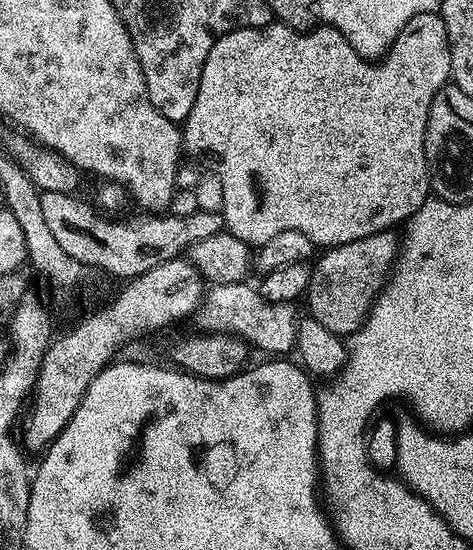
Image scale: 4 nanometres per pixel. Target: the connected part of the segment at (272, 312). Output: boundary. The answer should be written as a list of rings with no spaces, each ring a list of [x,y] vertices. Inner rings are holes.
[[[251,283],[213,284],[202,302],[204,312],[203,327],[216,332],[230,332],[243,337],[255,349],[261,348],[264,354],[288,354],[296,348],[298,334],[298,313],[295,303],[271,304],[259,287]]]

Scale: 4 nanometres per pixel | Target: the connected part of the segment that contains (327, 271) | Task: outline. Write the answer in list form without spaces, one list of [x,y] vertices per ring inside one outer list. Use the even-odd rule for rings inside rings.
[[[389,230],[367,235],[321,253],[313,263],[306,293],[309,317],[341,338],[351,336],[367,323],[372,305],[387,285],[399,257],[400,240],[396,234]]]

